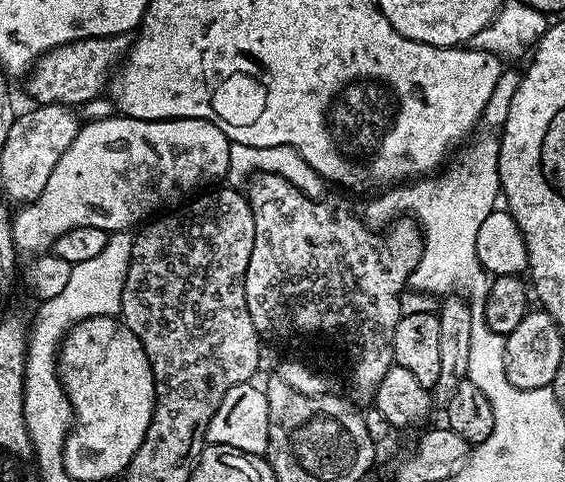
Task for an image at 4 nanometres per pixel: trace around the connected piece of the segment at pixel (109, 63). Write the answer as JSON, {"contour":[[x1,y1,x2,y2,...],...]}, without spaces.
{"contour":[[131,34,111,35,110,37,90,37,67,43,61,47,50,49,44,55,36,58,36,63,26,76,28,82,28,95,33,104,61,103,64,107,79,108,79,103,92,103,100,94,109,90,112,76,116,74,121,63,128,58,132,50,134,39]]}

